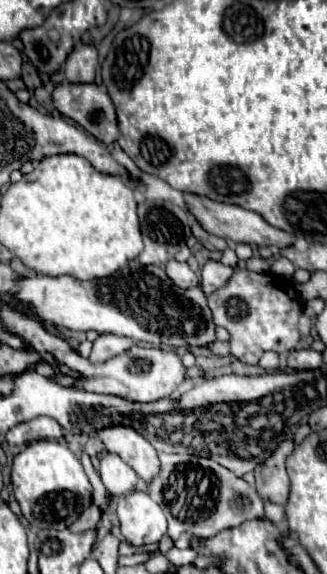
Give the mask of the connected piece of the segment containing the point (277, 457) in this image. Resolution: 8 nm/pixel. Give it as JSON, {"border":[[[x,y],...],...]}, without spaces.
{"border":[[[285,440],[279,448],[255,468],[255,488],[263,500],[285,504],[289,496],[289,478],[285,472],[285,460],[293,452],[293,440]]]}

